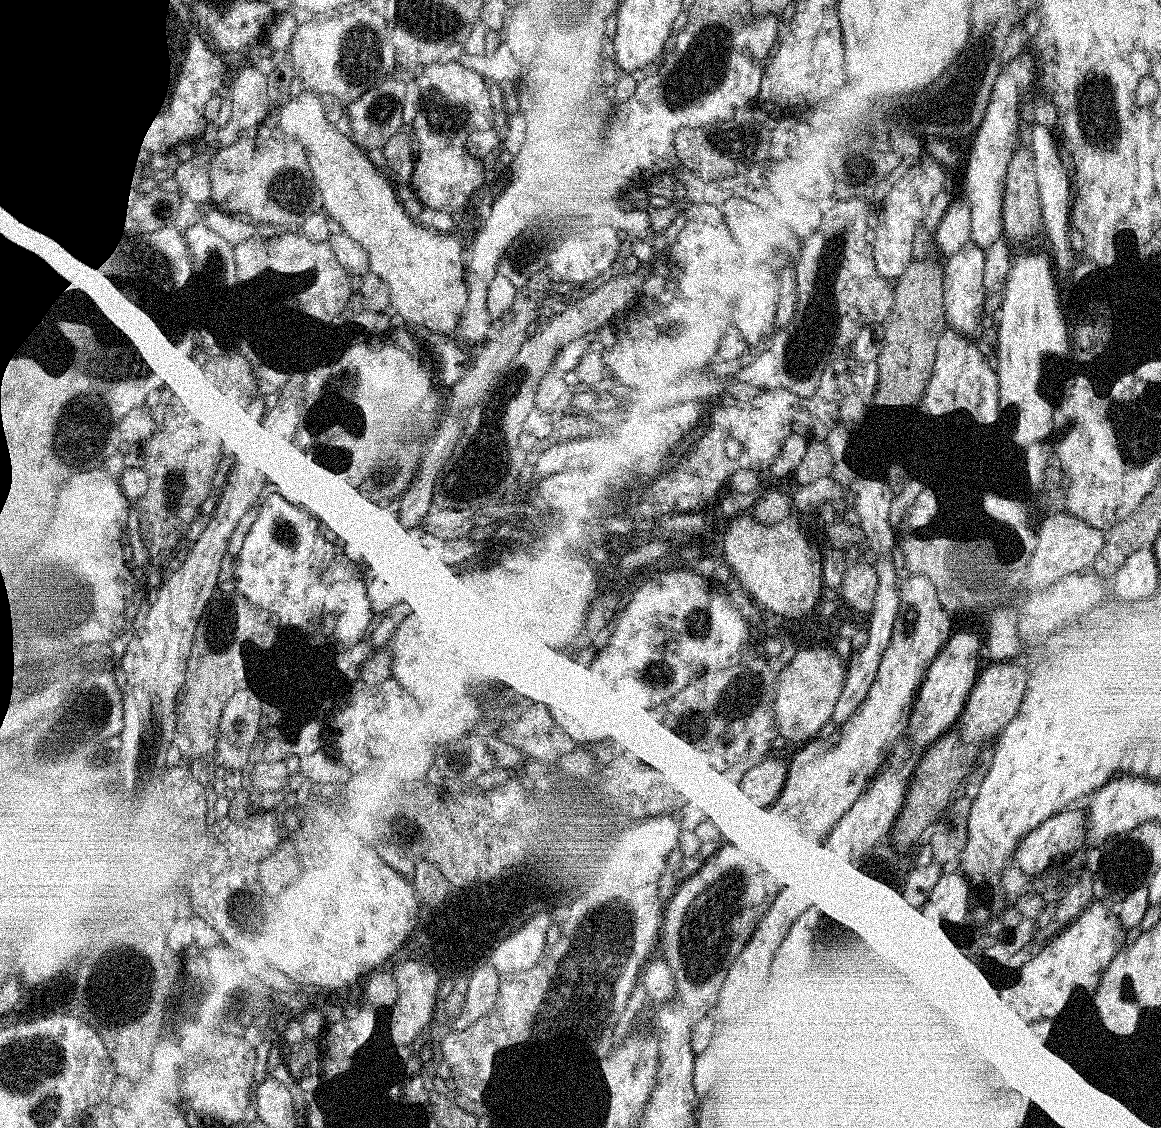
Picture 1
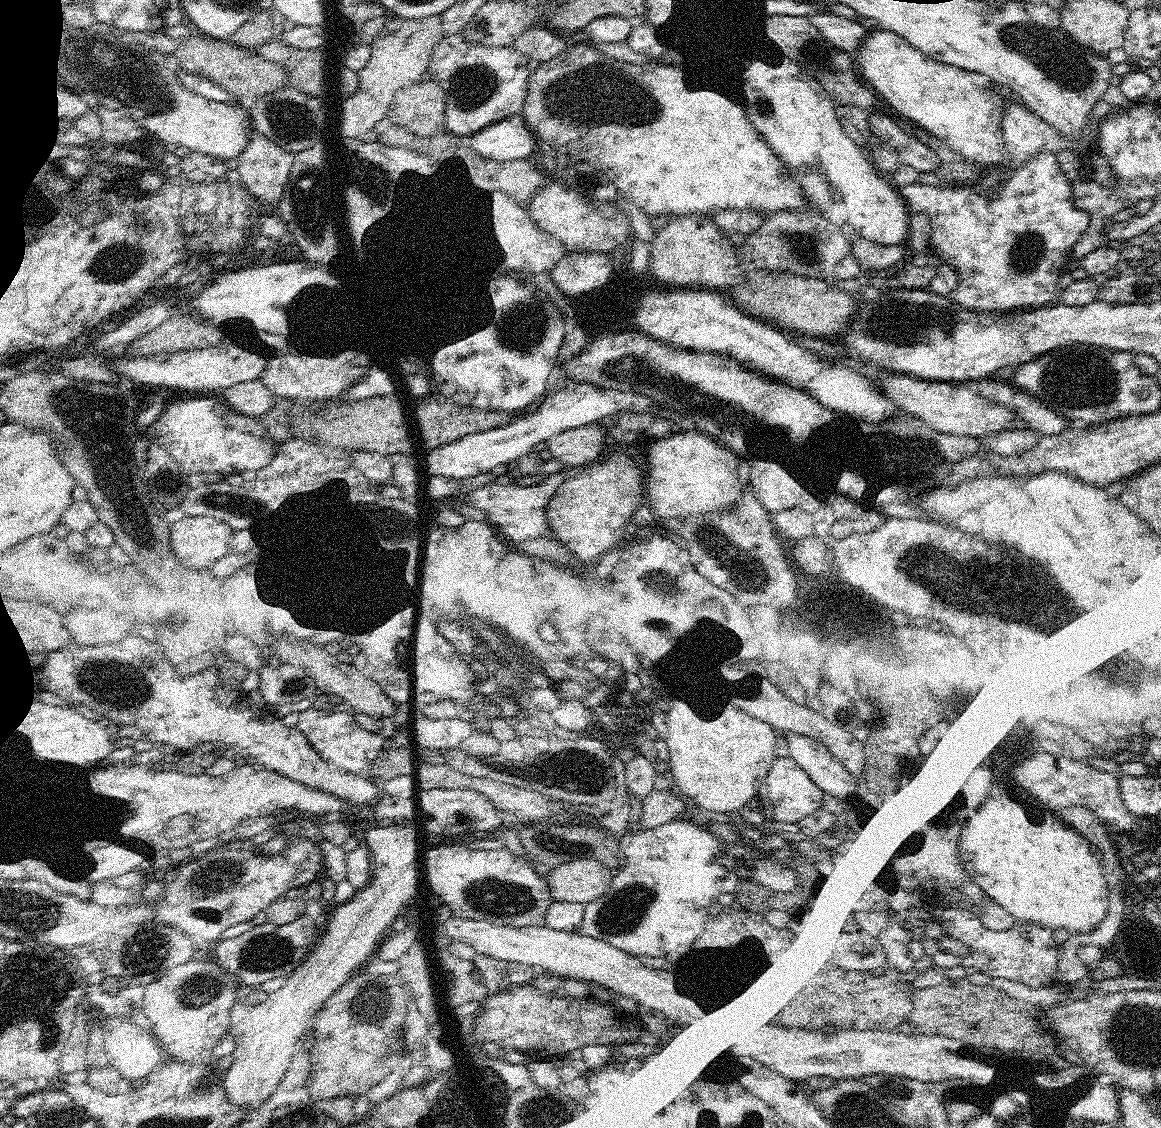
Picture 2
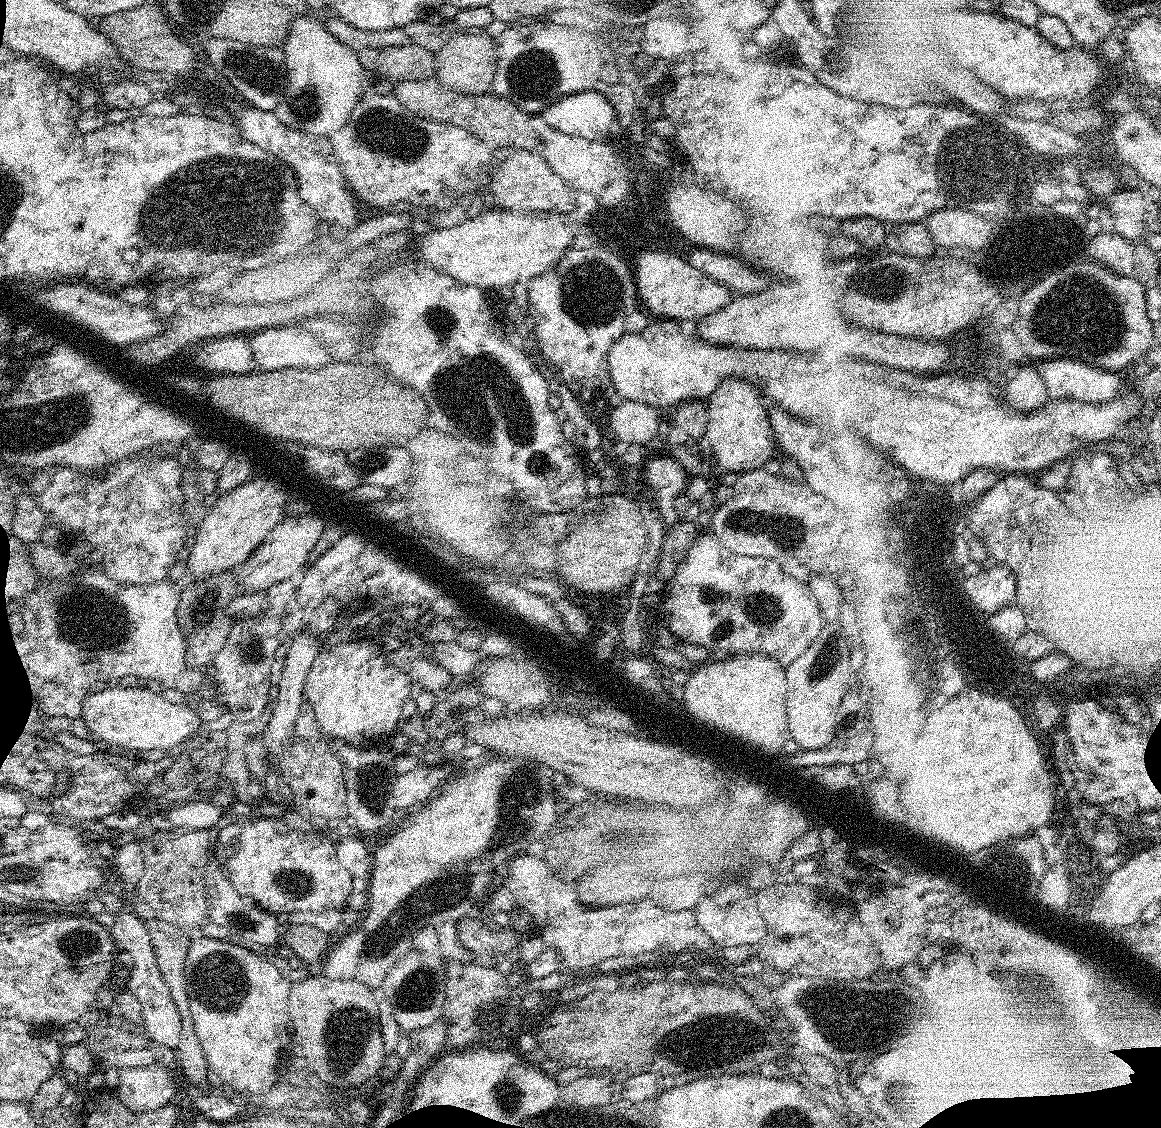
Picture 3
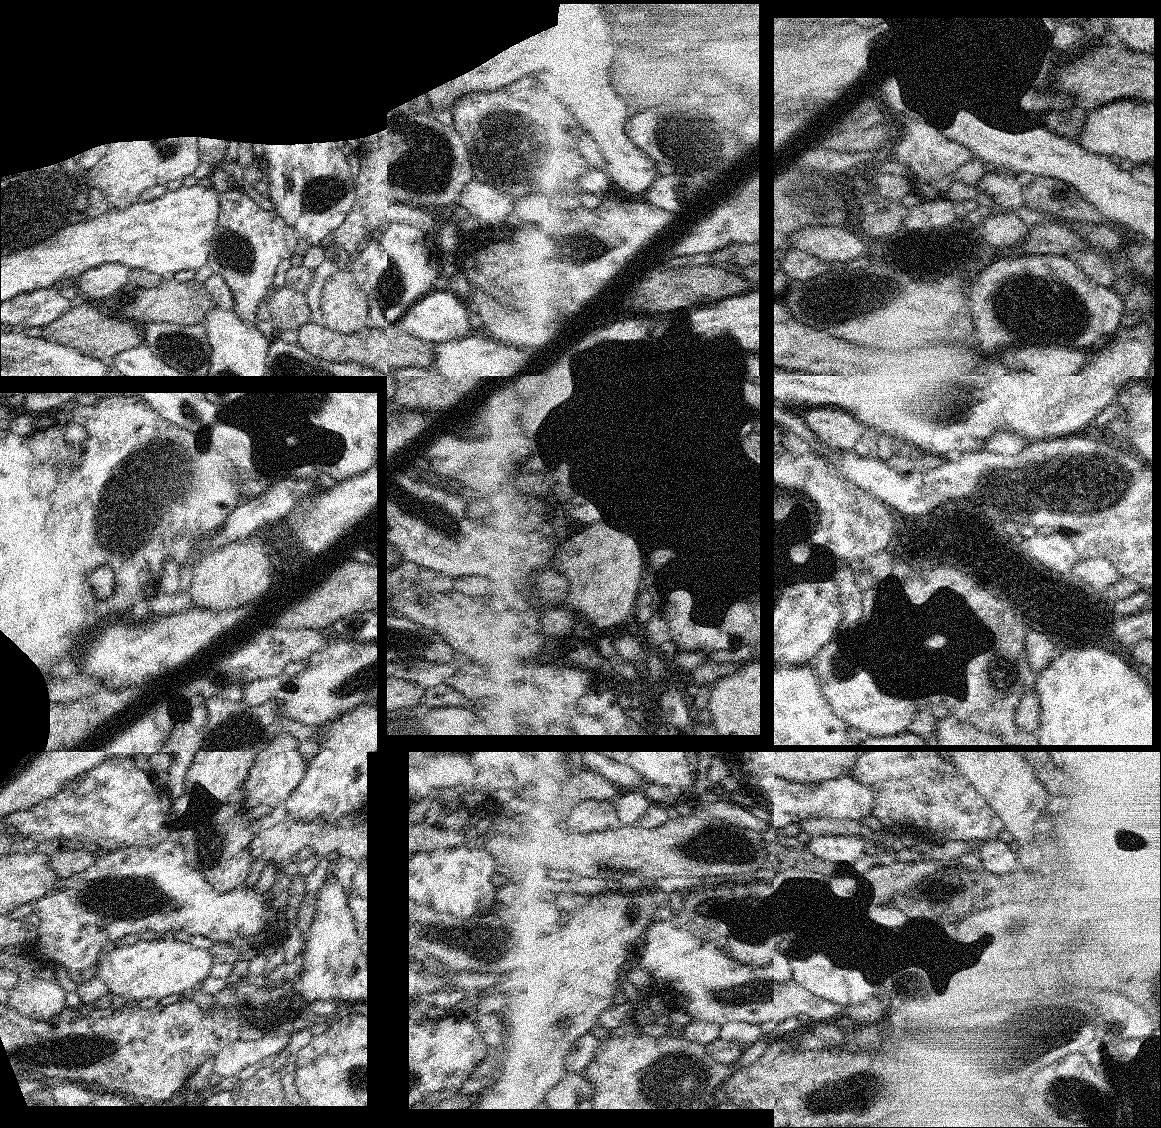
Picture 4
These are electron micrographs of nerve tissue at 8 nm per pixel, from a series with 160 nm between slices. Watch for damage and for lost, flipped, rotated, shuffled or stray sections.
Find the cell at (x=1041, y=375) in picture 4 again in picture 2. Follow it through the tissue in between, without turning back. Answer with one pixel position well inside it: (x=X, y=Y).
(x=1045, y=423)

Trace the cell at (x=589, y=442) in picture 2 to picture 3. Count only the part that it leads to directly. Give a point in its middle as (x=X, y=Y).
(x=629, y=422)

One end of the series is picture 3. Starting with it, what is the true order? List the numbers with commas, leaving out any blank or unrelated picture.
3, 4, 1, 2

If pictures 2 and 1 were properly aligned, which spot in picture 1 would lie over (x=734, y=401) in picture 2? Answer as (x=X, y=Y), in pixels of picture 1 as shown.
(x=844, y=749)

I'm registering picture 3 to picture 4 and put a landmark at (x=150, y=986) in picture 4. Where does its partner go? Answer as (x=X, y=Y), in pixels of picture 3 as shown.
(x=112, y=733)

